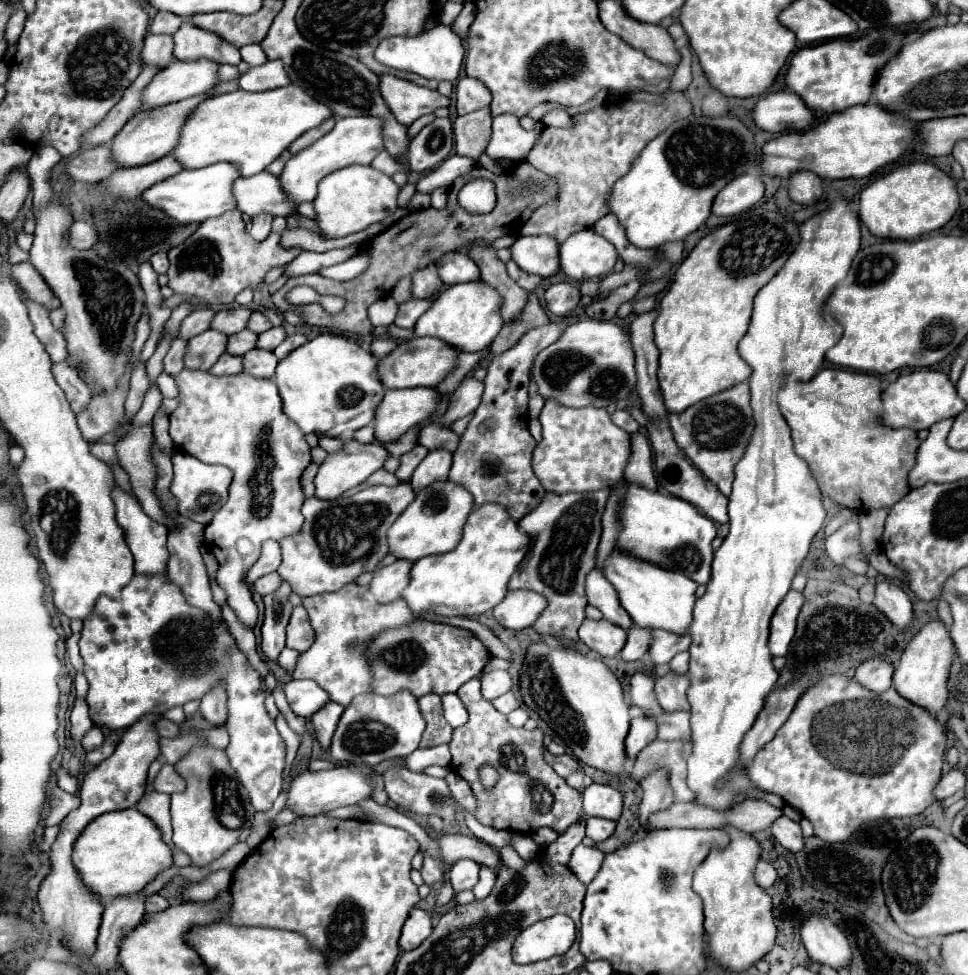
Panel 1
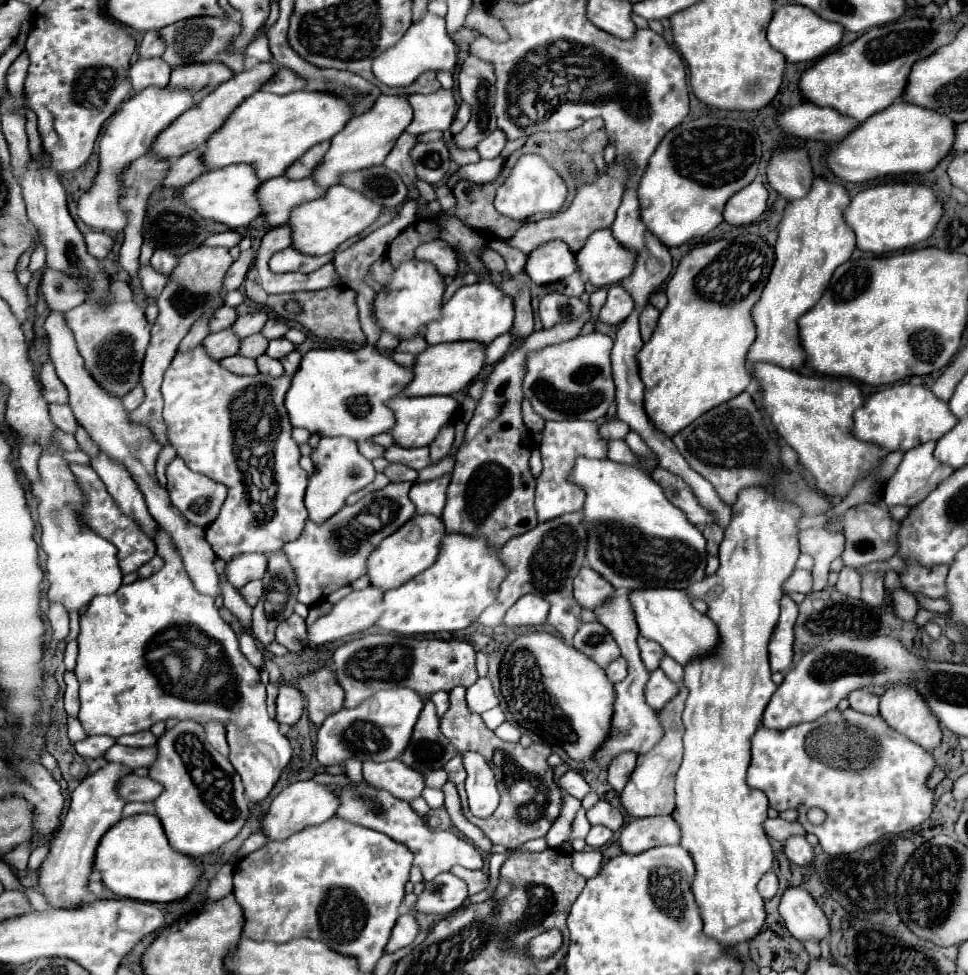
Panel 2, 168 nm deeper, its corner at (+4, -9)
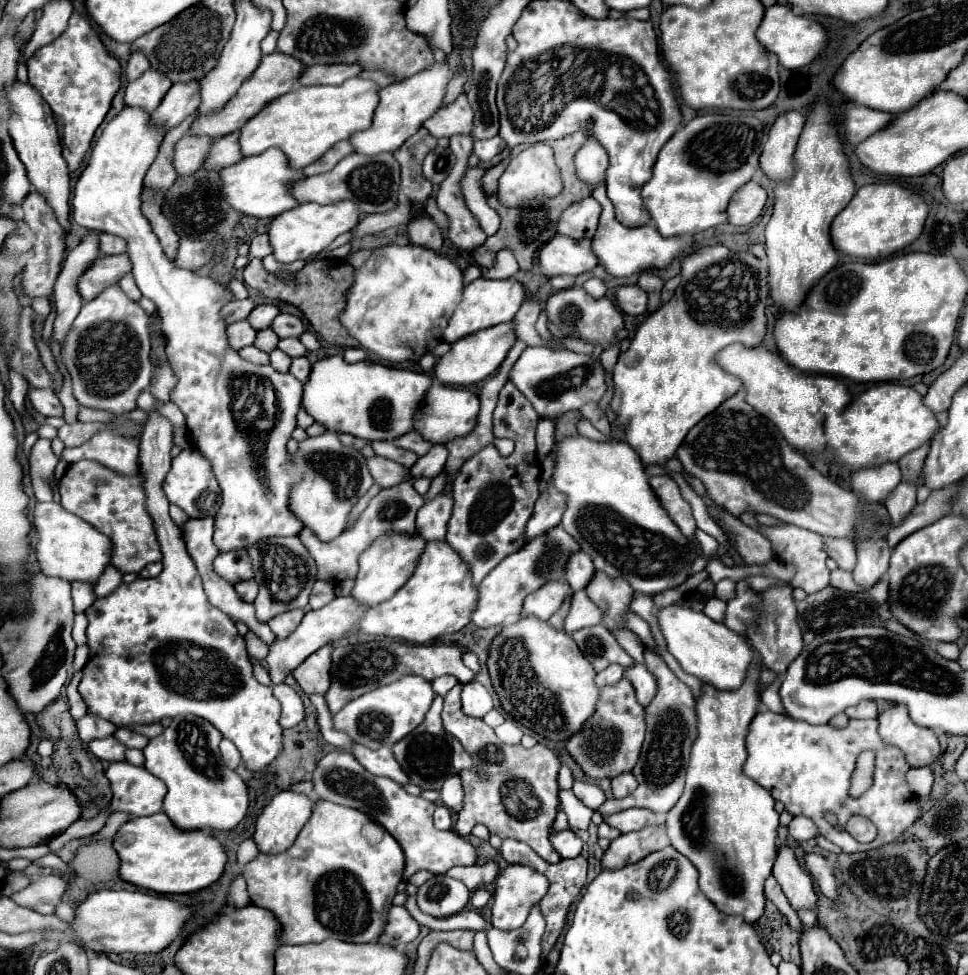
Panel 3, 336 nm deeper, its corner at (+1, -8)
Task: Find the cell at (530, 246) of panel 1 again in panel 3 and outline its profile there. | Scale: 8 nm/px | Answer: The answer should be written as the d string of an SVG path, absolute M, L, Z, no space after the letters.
M555 235L539 251L539 269L551 279L557 275L581 275L591 271L597 265L597 257L591 249L589 239L569 239L565 235Z

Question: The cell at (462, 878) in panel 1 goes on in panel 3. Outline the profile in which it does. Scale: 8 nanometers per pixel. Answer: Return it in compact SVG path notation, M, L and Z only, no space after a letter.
M433 875L419 887L417 905L431 917L449 917L465 909L469 901L469 889L465 883L451 879L449 875Z

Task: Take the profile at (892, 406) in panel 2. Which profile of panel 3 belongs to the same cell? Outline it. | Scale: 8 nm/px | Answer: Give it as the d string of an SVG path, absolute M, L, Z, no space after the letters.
M897 383L875 385L861 395L857 395L851 405L841 413L825 419L825 447L831 451L833 459L849 465L849 469L861 469L871 465L881 465L885 461L899 461L903 455L925 445L939 431L935 413L923 403L923 397L913 389Z

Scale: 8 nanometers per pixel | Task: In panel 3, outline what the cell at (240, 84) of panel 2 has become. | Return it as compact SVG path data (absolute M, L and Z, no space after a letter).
M271 53L271 55L263 55L259 67L251 73L251 77L247 77L241 85L241 89L235 93L235 99L231 99L231 103L227 103L227 107L223 107L223 111L211 111L211 115L203 115L203 119L199 119L199 123L195 123L195 127L189 129L189 135L209 135L209 137L223 137L227 133L235 133L239 131L253 115L255 111L259 111L265 103L273 101L279 95L285 95L293 89L293 85L297 83L297 77L303 71L303 63L299 63L299 59L283 55L283 53Z

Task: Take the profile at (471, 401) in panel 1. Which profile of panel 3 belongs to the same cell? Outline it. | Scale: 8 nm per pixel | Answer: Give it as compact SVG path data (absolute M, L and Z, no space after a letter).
M433 445L431 451L427 455L423 455L413 467L411 467L411 475L413 477L437 477L443 467L447 463L447 449L445 445Z

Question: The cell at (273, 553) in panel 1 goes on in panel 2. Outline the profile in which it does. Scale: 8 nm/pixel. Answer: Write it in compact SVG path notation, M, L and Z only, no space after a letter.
M238 554L230 562L226 562L224 576L234 588L242 588L244 584L248 584L248 580L262 578L264 568L264 554Z

